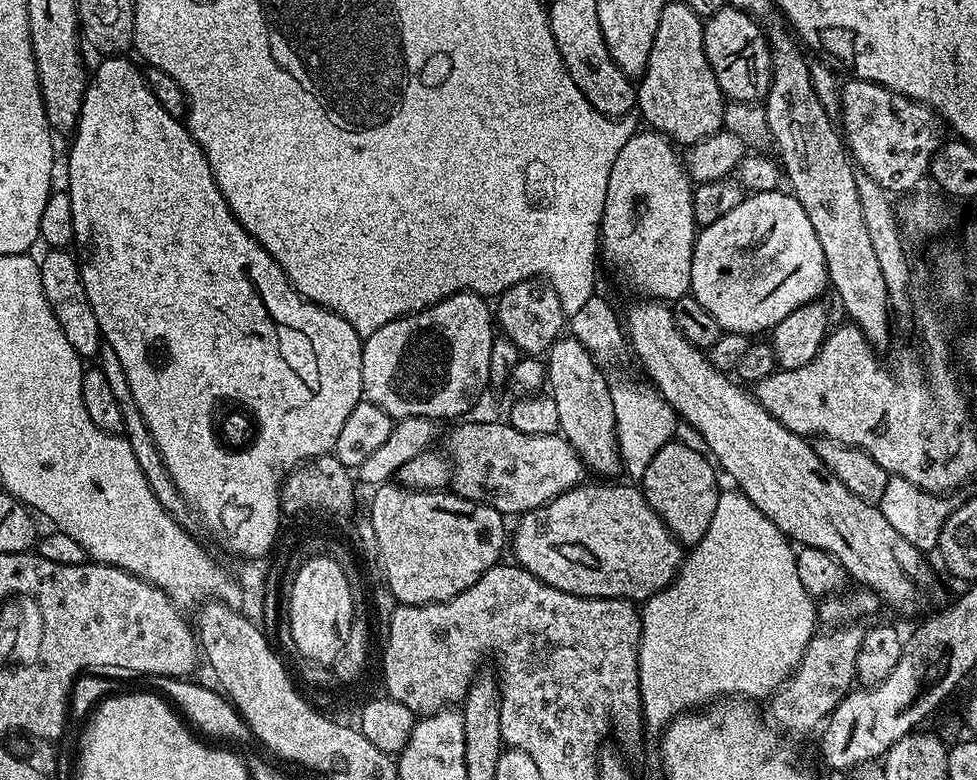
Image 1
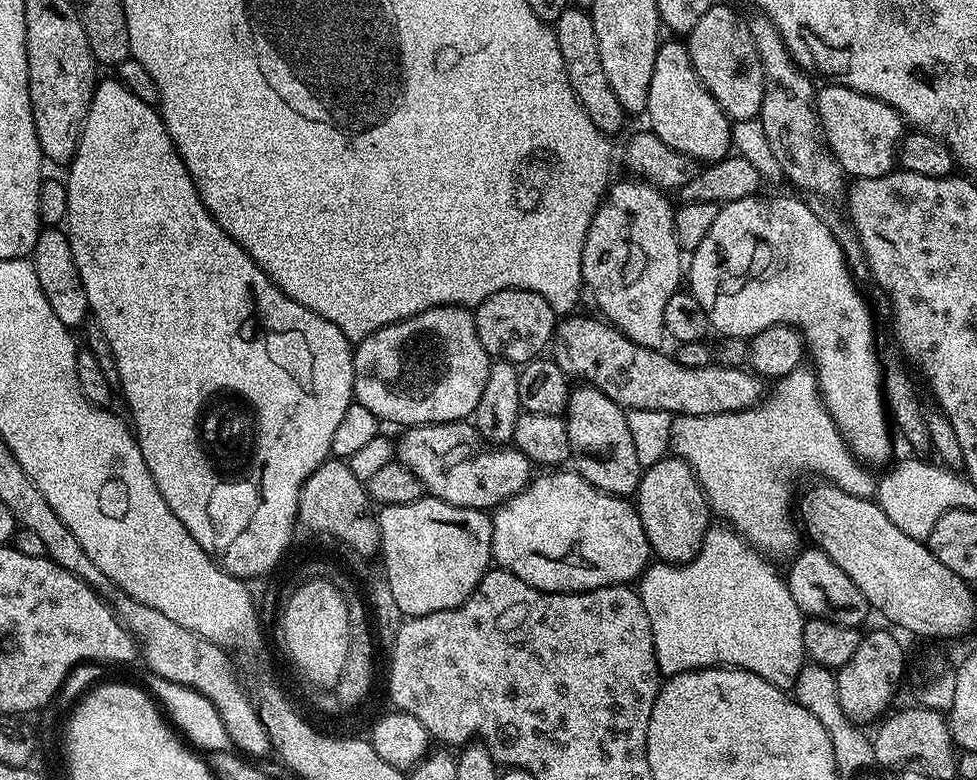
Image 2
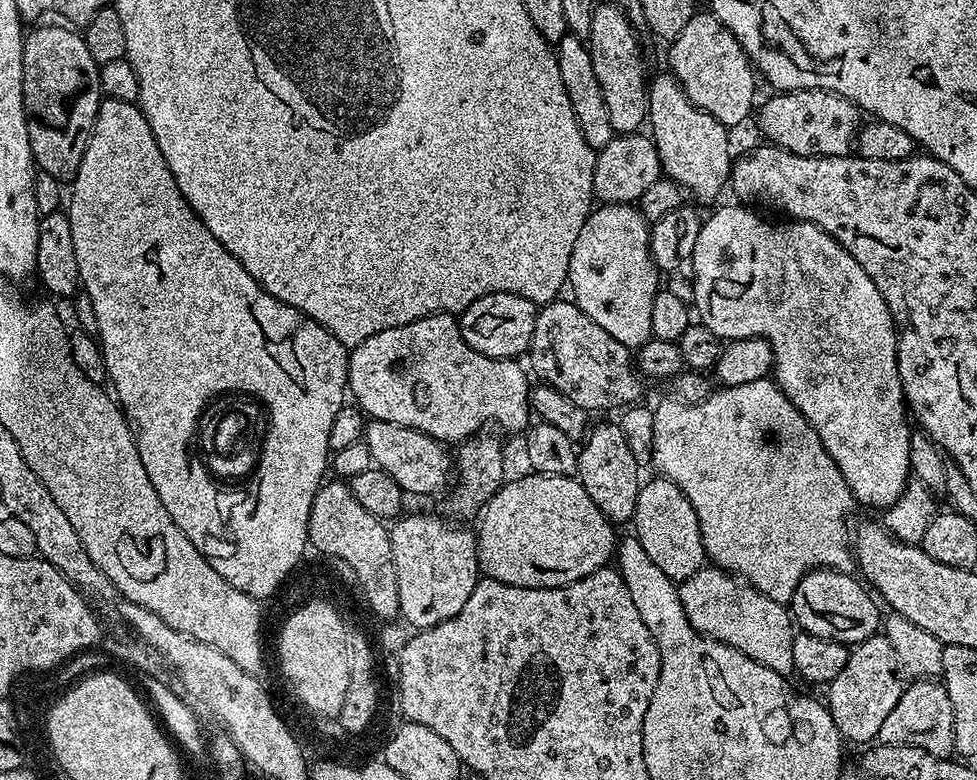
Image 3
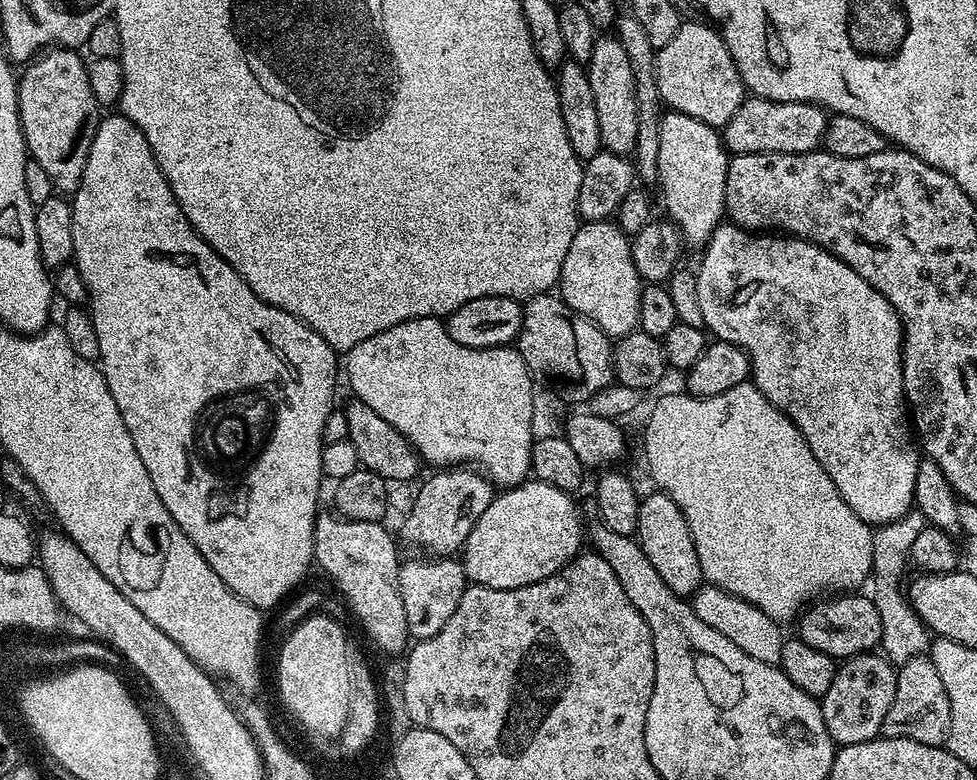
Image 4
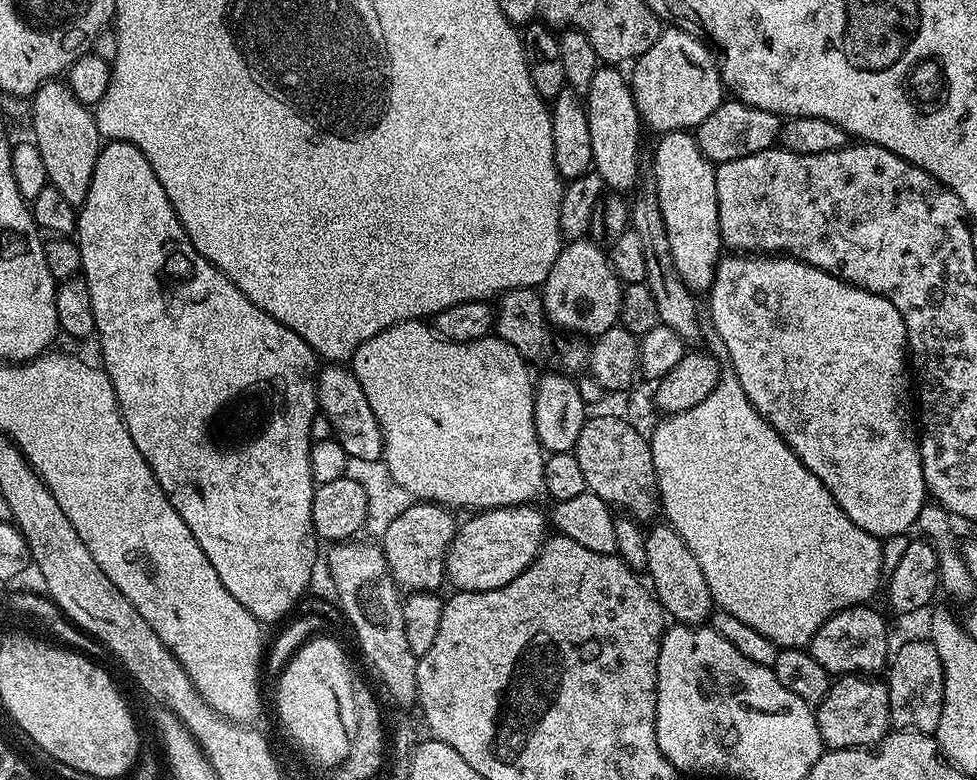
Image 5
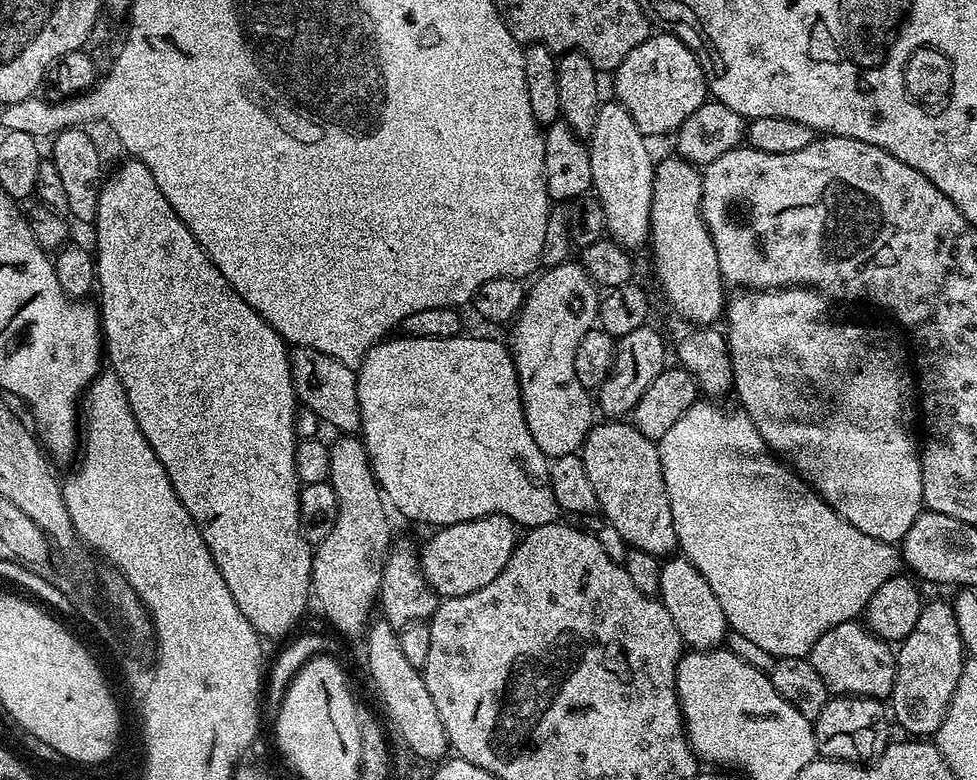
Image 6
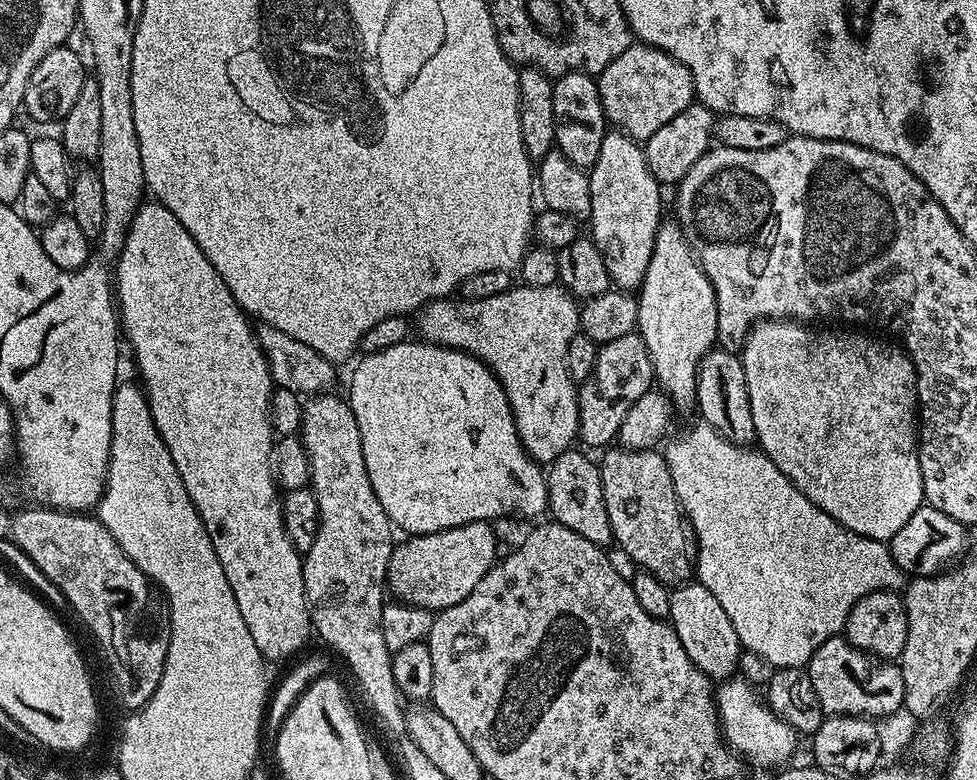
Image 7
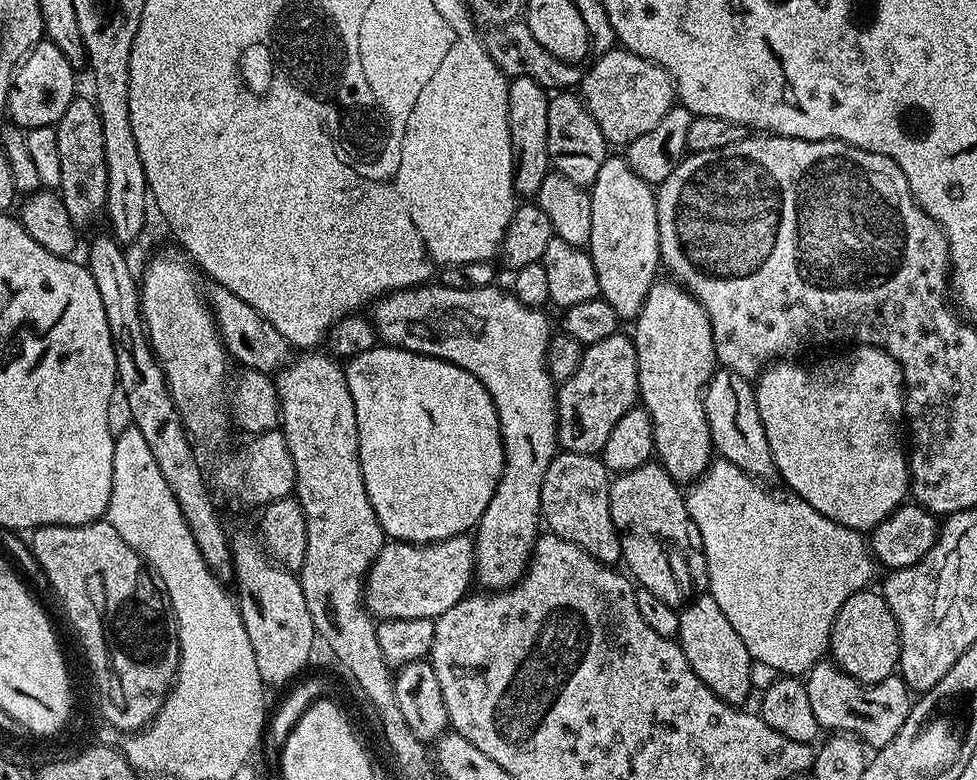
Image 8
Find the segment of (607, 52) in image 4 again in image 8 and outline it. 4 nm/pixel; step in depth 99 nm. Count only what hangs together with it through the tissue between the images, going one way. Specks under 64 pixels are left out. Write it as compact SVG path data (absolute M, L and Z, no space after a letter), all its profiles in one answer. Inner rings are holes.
M609 155L602 162L602 170L598 170L598 178L590 185L592 194L592 225L590 226L590 242L586 251L592 257L594 270L598 274L600 296L616 311L621 321L635 321L646 302L646 294L658 279L656 268L661 267L660 243L658 242L658 210L656 209L656 193L653 185L647 184L634 170L630 170L627 159L623 155Z

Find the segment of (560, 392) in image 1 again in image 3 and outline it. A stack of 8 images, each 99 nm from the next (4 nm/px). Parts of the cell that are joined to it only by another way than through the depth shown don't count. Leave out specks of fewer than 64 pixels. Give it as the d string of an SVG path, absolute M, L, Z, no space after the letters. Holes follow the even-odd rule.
M619 423L600 424L587 433L586 439L579 445L580 466L578 479L581 486L590 494L590 502L602 510L602 514L613 525L621 526L633 519L638 506L638 494L642 483L642 465L630 452L626 435L620 429Z

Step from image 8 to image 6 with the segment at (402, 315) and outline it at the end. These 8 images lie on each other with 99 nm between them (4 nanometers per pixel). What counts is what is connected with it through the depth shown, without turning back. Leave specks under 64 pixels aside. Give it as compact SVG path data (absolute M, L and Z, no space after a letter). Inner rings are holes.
M578 262L544 268L532 282L533 284L530 284L527 289L520 313L510 325L510 331L512 331L510 351L520 383L526 426L530 426L530 434L534 434L534 442L538 442L545 456L549 458L570 456L583 449L584 440L594 423L593 397L592 400L588 397L591 396L589 389L584 388L582 382L578 382L578 374L574 374L574 350L578 350L578 342L582 334L597 327L602 292Z

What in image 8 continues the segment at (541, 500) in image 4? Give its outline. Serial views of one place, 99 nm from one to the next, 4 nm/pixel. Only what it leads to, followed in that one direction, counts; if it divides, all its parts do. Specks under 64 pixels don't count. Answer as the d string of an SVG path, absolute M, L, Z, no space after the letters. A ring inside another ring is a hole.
M471 535L451 536L439 544L385 543L364 578L363 607L377 621L402 618L433 619L469 595L474 584L476 546Z

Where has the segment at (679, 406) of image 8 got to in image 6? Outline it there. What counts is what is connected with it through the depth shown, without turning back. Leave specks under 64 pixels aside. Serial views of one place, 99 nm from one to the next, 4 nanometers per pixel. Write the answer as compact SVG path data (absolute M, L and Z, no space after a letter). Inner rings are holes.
M669 154L664 161L654 167L654 186L650 198L650 249L652 260L656 263L656 276L660 279L660 288L670 305L678 310L680 318L693 326L712 326L716 319L726 312L726 285L718 266L718 250L714 250L714 242L710 238L710 230L702 218L700 203L702 202L702 172L695 164L678 155Z

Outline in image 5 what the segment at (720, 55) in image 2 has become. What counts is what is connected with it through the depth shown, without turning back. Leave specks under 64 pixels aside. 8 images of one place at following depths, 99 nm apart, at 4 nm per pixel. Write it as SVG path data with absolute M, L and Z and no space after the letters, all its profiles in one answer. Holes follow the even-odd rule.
M665 27L658 42L654 42L646 54L636 57L631 65L630 83L645 129L653 128L656 134L695 130L726 99L717 57L713 49L701 40L680 28Z

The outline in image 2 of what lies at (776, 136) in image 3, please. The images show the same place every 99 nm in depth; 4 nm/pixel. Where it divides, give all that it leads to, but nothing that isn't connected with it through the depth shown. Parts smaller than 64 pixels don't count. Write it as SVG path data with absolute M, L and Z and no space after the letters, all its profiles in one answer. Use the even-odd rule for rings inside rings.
M828 82L824 89L816 92L816 110L820 117L820 130L824 134L824 140L828 148L834 154L834 158L842 166L842 170L849 176L858 180L862 178L878 178L893 171L898 164L898 149L900 141L906 135L906 121L886 102L882 102L873 96L862 94L853 88L847 88L844 84Z

